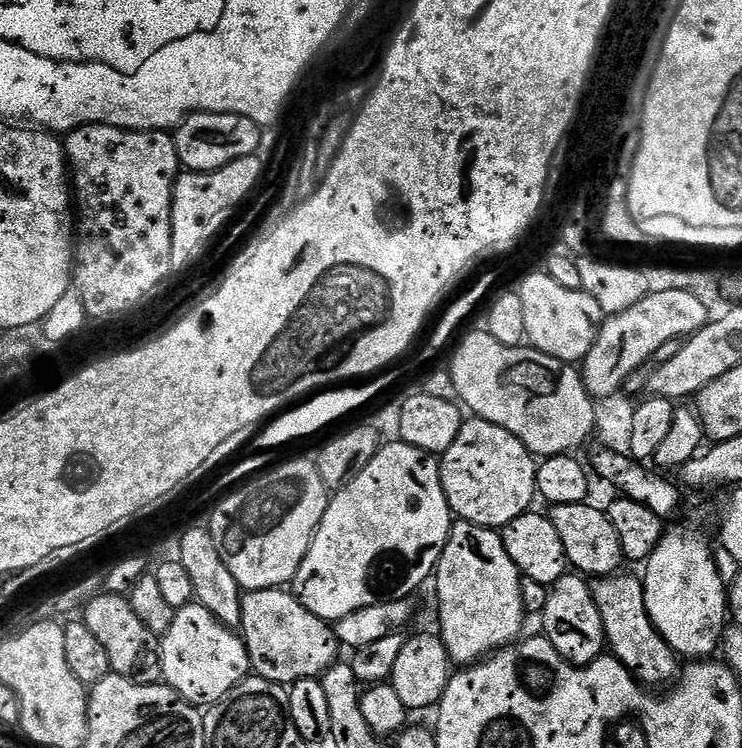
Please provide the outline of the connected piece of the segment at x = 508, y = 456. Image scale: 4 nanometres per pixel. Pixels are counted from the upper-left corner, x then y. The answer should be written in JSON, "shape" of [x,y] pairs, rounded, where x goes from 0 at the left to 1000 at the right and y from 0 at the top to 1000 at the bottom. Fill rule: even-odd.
{"shape":[[[646,559],[627,560],[617,586],[612,586],[612,596],[601,602],[593,611],[593,638],[596,655],[601,660],[601,671],[609,679],[611,691],[627,701],[643,701],[651,706],[679,707],[693,693],[718,678],[717,668],[722,660],[724,611],[712,603],[712,598],[698,586],[687,580],[687,575],[677,575],[677,570],[666,570],[666,564],[655,564]]]}

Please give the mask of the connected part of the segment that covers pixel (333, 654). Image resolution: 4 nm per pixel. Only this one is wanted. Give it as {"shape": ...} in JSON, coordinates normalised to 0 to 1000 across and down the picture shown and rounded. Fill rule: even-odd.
{"shape":[[[360,786],[329,791],[323,799],[323,809],[326,821],[322,844],[326,846],[326,854],[340,886],[338,897],[353,908],[392,917],[404,909],[431,906],[460,881],[461,862],[453,853],[451,838],[443,830],[429,826],[429,821],[418,821],[418,816],[412,816],[412,810],[407,810],[404,801],[392,790],[383,786]]]}

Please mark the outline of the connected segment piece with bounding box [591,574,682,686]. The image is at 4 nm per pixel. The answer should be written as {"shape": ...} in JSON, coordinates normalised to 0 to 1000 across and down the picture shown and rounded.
{"shape":[[[841,769],[811,770],[796,777],[798,798],[806,810],[806,821],[811,821],[818,865],[823,876],[836,882],[846,900],[864,914],[904,916],[919,897],[918,884],[911,870],[900,862],[889,844],[879,834],[876,821],[871,816],[867,774],[861,769]]]}

